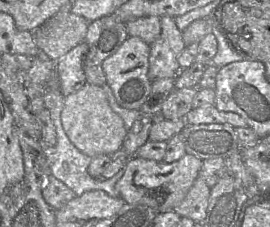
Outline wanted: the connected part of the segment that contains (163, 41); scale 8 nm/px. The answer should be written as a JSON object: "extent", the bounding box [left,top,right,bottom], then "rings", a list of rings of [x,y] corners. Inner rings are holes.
{"extent":[148,16,186,82],"rings":[[[162,16],[161,34],[150,45],[148,77],[151,82],[163,78],[176,78],[181,68],[178,57],[186,47],[182,31],[176,25],[175,19]]]}

